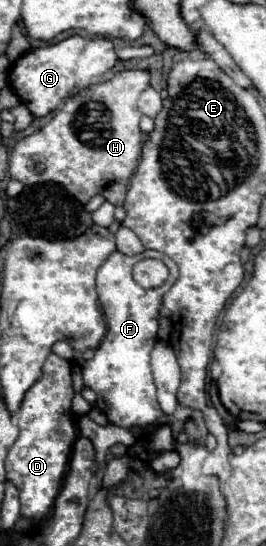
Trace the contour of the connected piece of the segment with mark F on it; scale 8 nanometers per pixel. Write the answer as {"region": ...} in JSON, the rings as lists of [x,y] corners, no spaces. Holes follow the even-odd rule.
{"region":[[[144,250],[136,256],[126,256],[120,252],[114,252],[108,256],[108,260],[98,268],[96,274],[96,292],[108,322],[108,332],[102,340],[102,344],[96,348],[94,358],[86,360],[82,364],[84,374],[84,386],[96,392],[96,408],[100,408],[106,418],[124,428],[132,426],[148,426],[158,422],[164,412],[160,410],[156,402],[156,386],[150,370],[150,352],[156,344],[156,332],[158,332],[158,312],[162,296],[168,292],[168,288],[178,278],[178,266],[174,260],[170,260],[166,254],[156,250]],[[144,258],[162,258],[164,264],[170,270],[168,282],[158,288],[142,288],[132,278],[132,266]]]}

